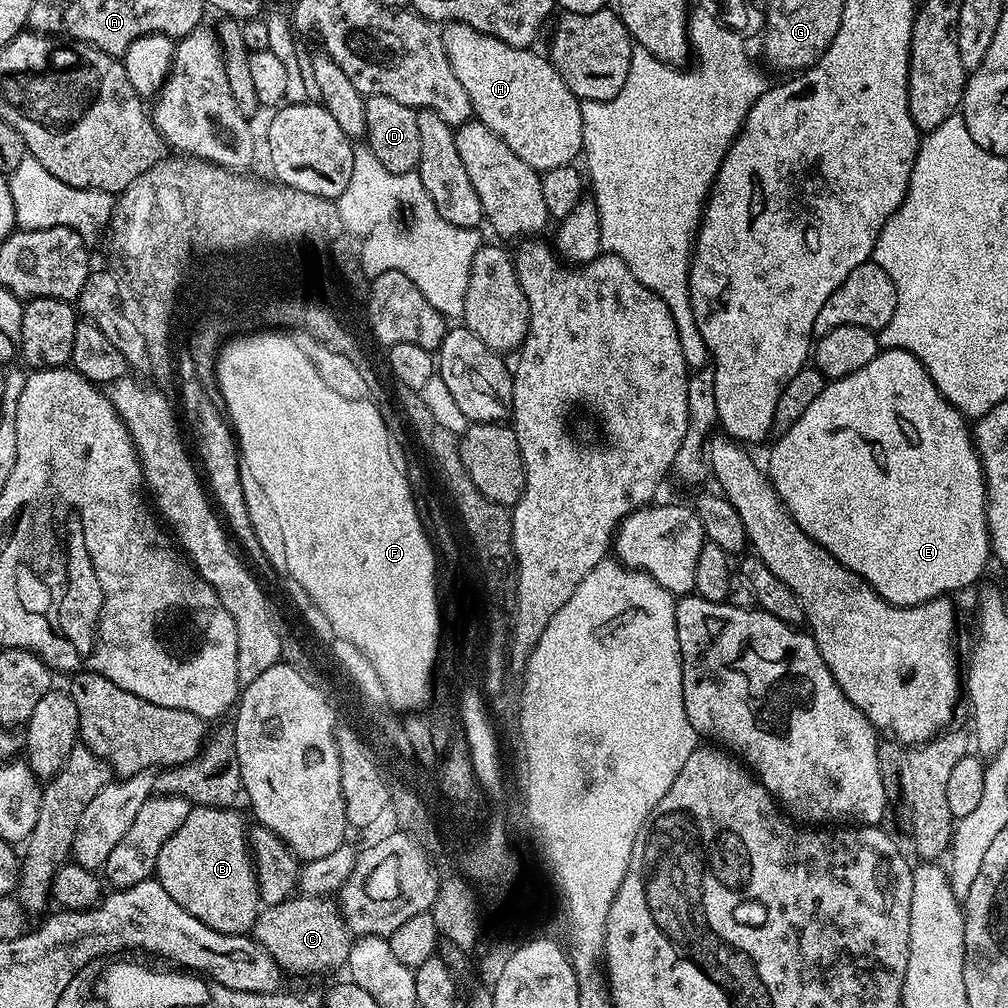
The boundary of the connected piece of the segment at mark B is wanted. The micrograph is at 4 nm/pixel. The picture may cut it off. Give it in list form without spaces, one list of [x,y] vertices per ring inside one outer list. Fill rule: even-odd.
[[[193,806],[190,814],[186,814],[186,822],[162,842],[162,850],[158,850],[158,862],[154,878],[182,906],[182,910],[194,914],[198,922],[206,922],[210,930],[218,930],[222,934],[251,933],[255,926],[256,916],[262,909],[260,887],[256,881],[256,866],[253,853],[250,851],[246,835],[246,823],[232,806],[215,808],[214,806]]]

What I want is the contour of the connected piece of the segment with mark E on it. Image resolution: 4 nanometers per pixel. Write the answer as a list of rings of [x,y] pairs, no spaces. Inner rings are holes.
[[[886,348],[881,350],[873,360],[866,362],[866,366],[862,366],[862,370],[854,370],[854,374],[843,376],[837,380],[828,380],[824,385],[822,394],[818,394],[818,398],[814,398],[814,402],[810,402],[810,406],[806,406],[802,418],[798,418],[798,422],[794,422],[794,426],[790,426],[785,432],[779,433],[777,440],[780,441],[772,448],[772,461],[766,464],[766,472],[776,488],[776,492],[780,495],[780,500],[787,506],[788,513],[794,518],[794,522],[798,522],[798,526],[802,526],[802,530],[811,540],[818,542],[834,558],[838,558],[838,562],[842,562],[842,566],[846,566],[854,574],[861,576],[864,583],[871,586],[886,602],[895,604],[897,608],[905,608],[906,606],[914,606],[915,604],[924,604],[927,600],[936,600],[939,596],[948,596],[949,594],[953,594],[952,592],[958,591],[959,588],[970,587],[971,584],[983,574],[984,567],[987,566],[988,560],[990,564],[992,541],[988,539],[988,523],[986,522],[984,467],[981,466],[980,455],[976,452],[974,436],[970,431],[969,421],[966,419],[963,412],[958,411],[956,407],[941,394],[938,390],[938,386],[930,378],[926,366],[922,366],[922,362],[918,358],[914,358],[914,354],[910,354],[901,348]]]

